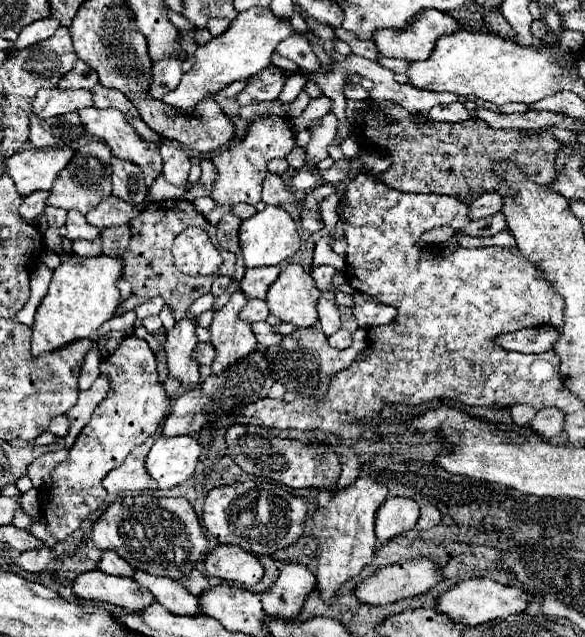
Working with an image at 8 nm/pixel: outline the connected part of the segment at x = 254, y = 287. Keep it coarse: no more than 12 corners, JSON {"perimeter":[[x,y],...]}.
{"perimeter":[[247,267],[241,291],[265,299],[279,267]]}

